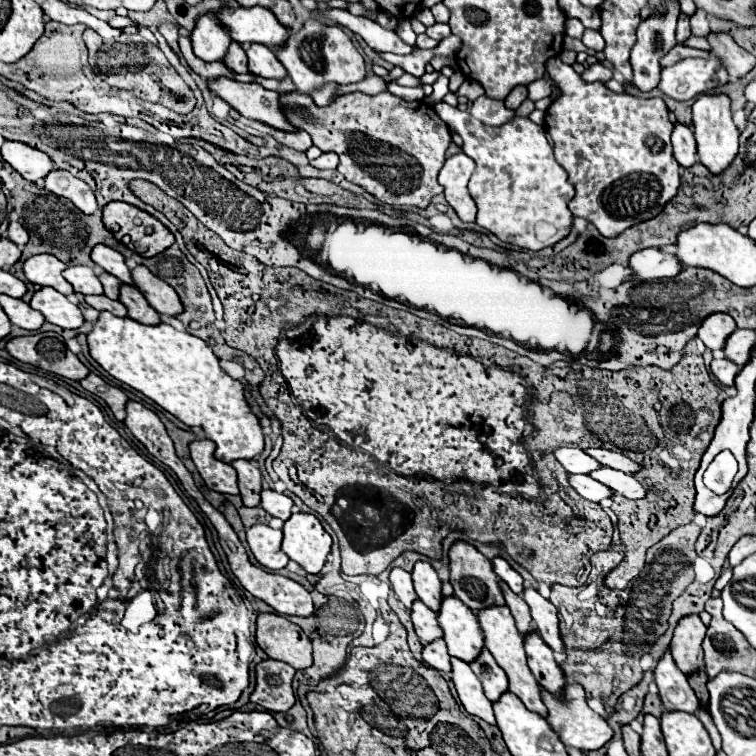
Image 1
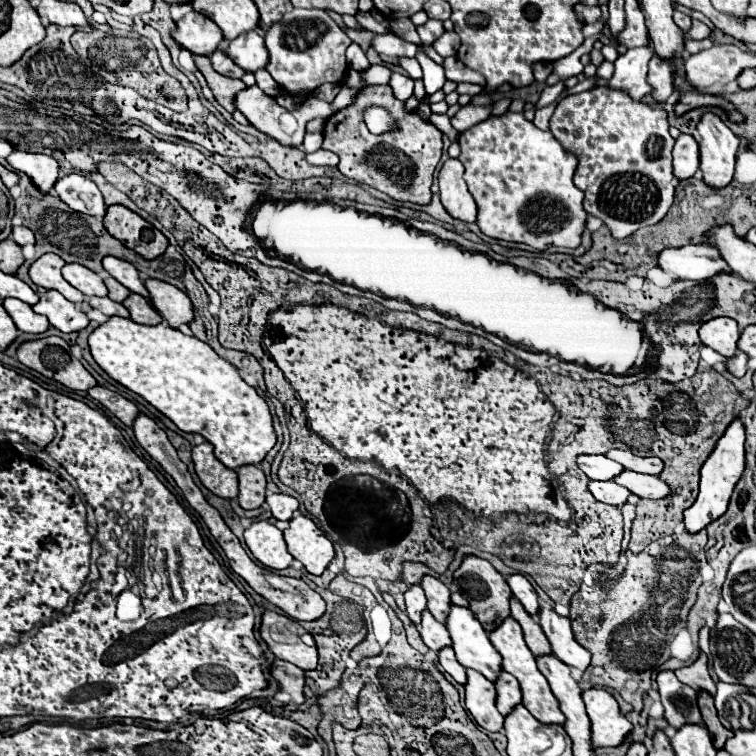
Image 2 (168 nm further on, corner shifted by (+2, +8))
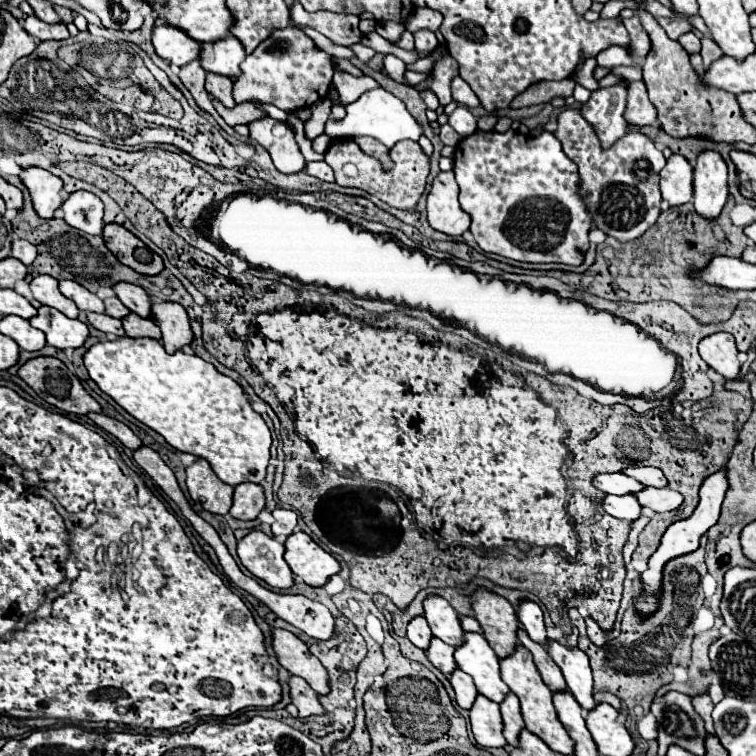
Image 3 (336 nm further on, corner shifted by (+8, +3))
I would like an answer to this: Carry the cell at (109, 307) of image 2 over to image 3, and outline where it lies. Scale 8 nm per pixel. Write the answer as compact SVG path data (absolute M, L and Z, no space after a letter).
M88 314L88 324L94 326L96 330L104 332L104 334L116 334L116 336L124 336L124 328L120 320L114 320L108 314Z

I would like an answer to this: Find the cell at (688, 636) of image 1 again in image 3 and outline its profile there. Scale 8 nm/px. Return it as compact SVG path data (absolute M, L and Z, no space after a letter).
M702 694L702 696L692 698L692 702L694 702L696 712L702 716L702 720L704 720L704 724L706 724L706 732L714 734L714 726L712 726L712 718L710 718L710 712L712 712L714 704L712 704L710 696L708 696L708 694Z

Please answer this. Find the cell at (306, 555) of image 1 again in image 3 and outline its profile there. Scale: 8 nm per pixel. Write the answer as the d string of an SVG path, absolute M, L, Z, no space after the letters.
M294 532L284 542L286 546L286 562L292 568L292 572L302 578L308 586L320 588L324 586L334 574L340 572L340 562L324 552L308 534Z

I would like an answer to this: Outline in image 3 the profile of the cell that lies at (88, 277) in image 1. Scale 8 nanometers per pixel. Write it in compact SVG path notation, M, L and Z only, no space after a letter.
M62 280L60 282L60 292L66 298L74 300L76 306L80 310L84 310L84 312L100 312L100 314L104 312L104 302L96 294L88 292L84 286L80 286L80 284L72 282L72 280Z

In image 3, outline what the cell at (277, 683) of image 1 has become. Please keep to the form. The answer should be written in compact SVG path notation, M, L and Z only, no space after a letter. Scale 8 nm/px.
M296 676L290 678L290 698L292 698L292 704L300 712L300 718L324 714L324 708L318 700L318 694L302 678L296 678Z

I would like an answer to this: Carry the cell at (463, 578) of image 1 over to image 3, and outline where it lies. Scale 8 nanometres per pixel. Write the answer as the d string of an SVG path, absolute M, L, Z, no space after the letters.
M478 590L472 596L472 608L476 614L476 620L480 622L484 630L484 638L494 648L500 660L512 656L512 652L518 646L518 616L512 608L512 604L488 590Z

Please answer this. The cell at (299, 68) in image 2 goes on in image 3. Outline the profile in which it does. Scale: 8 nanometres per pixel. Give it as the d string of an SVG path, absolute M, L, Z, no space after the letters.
M284 28L272 32L246 60L240 64L240 76L234 80L232 96L236 104L260 102L272 104L284 112L294 112L298 108L308 108L314 102L326 98L332 82L330 56L316 48L314 42L298 28Z

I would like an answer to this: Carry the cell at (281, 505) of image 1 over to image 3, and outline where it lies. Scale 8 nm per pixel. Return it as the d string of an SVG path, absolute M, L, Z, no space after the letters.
M276 508L272 512L274 524L272 524L272 534L274 536L290 536L296 528L296 512L286 510L286 508Z

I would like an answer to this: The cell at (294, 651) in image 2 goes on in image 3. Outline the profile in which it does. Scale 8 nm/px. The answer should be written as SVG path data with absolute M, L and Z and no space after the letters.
M274 628L272 634L274 634L274 650L278 656L278 662L290 674L304 678L320 696L326 696L330 692L328 672L320 664L320 660L308 652L308 646L292 632L286 632L286 630Z

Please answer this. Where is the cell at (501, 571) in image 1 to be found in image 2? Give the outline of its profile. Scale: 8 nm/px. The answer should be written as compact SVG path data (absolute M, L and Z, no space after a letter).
M512 573L512 575L506 575L506 583L510 585L514 597L524 605L524 609L530 615L536 615L540 603L538 603L538 595L536 595L534 587L530 585L530 581L520 573Z

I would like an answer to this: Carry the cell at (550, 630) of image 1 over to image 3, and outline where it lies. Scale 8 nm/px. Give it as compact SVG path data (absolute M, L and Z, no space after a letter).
M554 640L548 642L546 650L550 652L552 660L558 664L558 668L562 670L568 690L572 692L572 696L576 698L576 702L586 710L594 710L596 702L594 702L594 692L592 692L592 670L588 666L588 656L582 654L578 648L566 648Z

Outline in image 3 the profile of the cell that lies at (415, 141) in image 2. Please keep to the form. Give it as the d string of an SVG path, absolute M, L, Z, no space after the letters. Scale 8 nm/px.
M336 140L326 150L326 164L334 170L336 184L360 188L394 208L412 210L418 204L418 200L424 192L424 186L426 186L426 176L430 170L428 156L422 152L420 144L416 144L412 140L404 140L404 142L396 144L394 148L390 148L390 158L394 162L394 170L384 172L380 168L380 164L376 164L376 160L372 160L370 156L364 156L364 152L360 152L360 148L356 148L356 144L352 144L352 140Z

